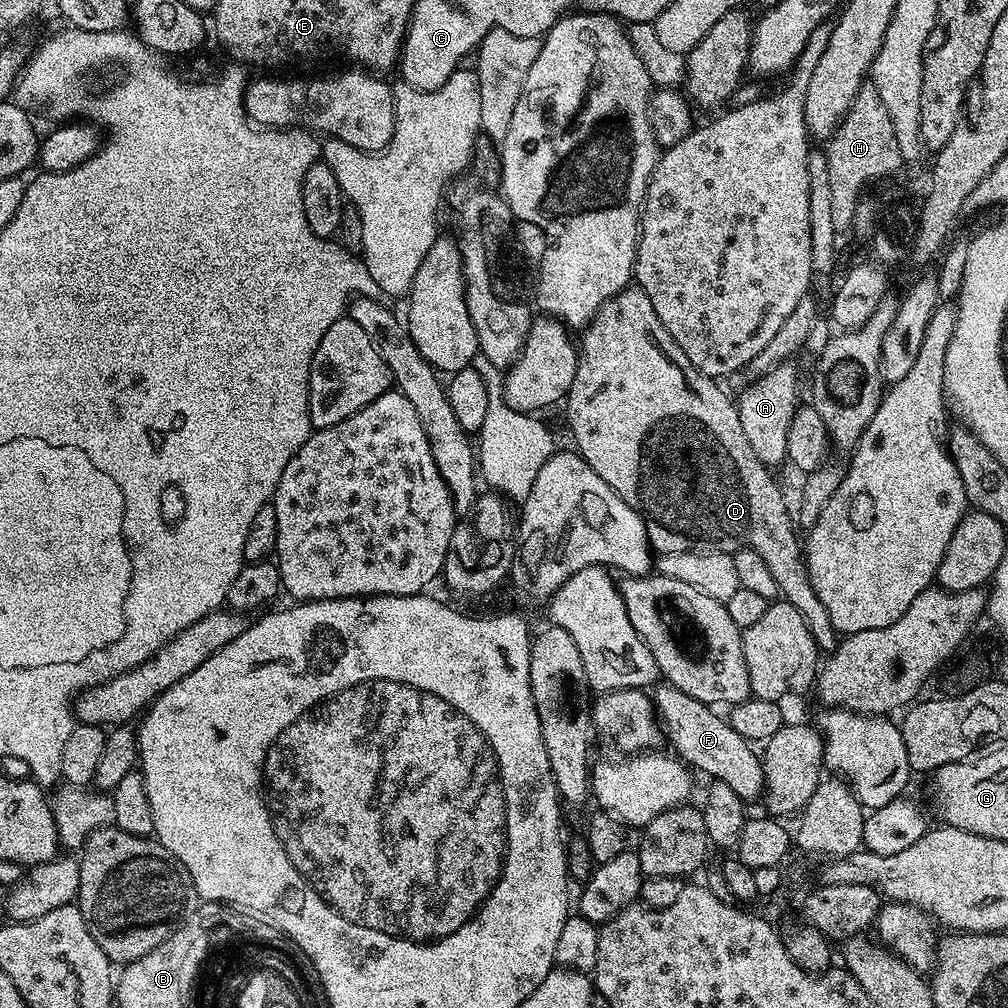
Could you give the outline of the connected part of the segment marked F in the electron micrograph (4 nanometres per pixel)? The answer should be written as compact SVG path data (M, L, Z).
M667 682L655 685L654 703L663 731L667 734L667 741L669 738L673 746L676 747L674 752L679 759L691 765L697 773L699 773L698 771L705 772L712 780L723 780L746 802L752 802L754 799L757 801L763 795L764 766L759 753L752 750L753 745L742 738L723 715L719 716L716 713L719 711L713 705L698 702L698 698L690 698L690 694L672 687Z

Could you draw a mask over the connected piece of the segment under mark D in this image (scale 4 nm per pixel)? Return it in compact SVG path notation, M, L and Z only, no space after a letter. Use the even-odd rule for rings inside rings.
M629 286L622 289L614 298L610 298L594 314L594 318L589 322L587 328L583 329L581 340L578 340L578 359L576 361L576 373L574 382L570 386L566 397L568 404L568 428L572 431L572 436L576 439L575 447L578 449L580 457L591 466L594 474L622 498L640 516L644 517L648 544L651 545L653 553L656 554L686 554L687 552L726 552L733 554L740 548L749 548L758 552L759 557L766 562L767 569L774 576L774 582L779 588L779 595L806 618L806 626L810 630L821 653L831 654L835 652L838 643L838 633L834 625L830 622L830 614L826 614L826 606L822 606L822 601L818 594L814 594L814 586L810 582L808 567L804 562L801 537L796 537L798 533L797 525L794 523L793 513L788 513L788 504L784 501L784 492L776 485L776 480L771 476L769 469L754 454L750 447L750 441L746 438L746 433L742 431L742 418L738 418L736 400L728 397L719 388L717 381L711 376L704 376L682 354L678 342L670 338L666 326L658 322L658 314L654 314L654 305L650 298L639 286Z

